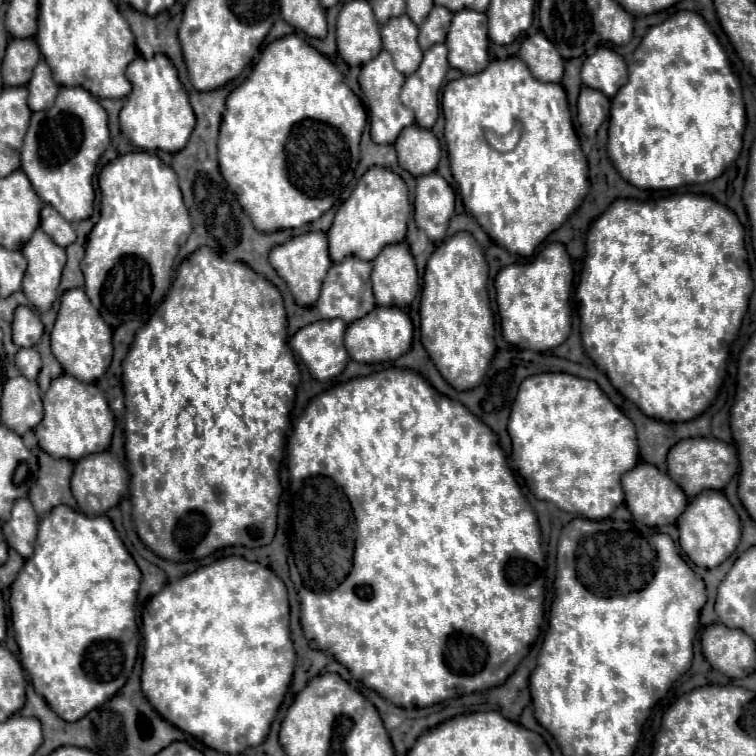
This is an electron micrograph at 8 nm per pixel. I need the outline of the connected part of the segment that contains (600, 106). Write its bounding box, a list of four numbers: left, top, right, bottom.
[578,87,608,137]

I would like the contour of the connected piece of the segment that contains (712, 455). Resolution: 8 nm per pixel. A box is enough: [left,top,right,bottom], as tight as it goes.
[666,437,738,499]

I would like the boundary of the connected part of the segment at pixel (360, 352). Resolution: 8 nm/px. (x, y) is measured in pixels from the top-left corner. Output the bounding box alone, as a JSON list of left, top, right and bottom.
[346,307,412,363]

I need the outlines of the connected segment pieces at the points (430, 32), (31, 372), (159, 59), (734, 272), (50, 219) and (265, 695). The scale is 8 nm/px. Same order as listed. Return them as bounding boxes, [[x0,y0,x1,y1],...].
[[418,5,452,51],[16,347,42,381],[118,55,196,153],[576,193,752,421],[40,205,76,247],[142,557,294,755]]

